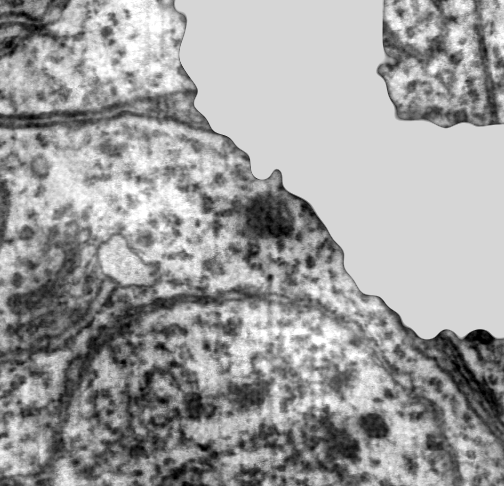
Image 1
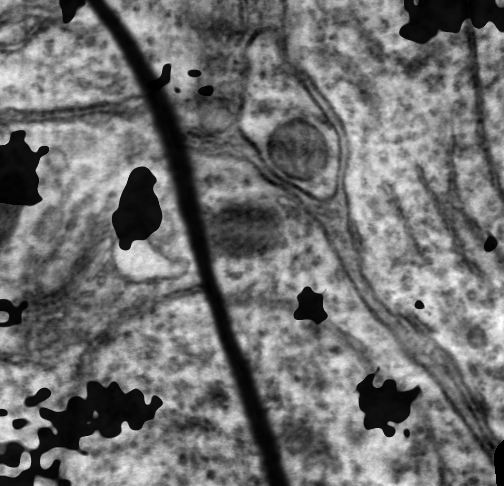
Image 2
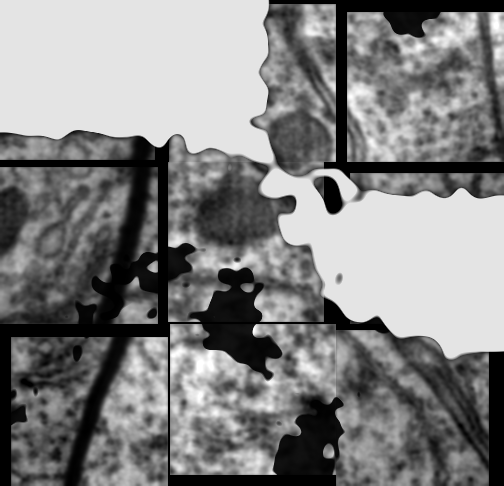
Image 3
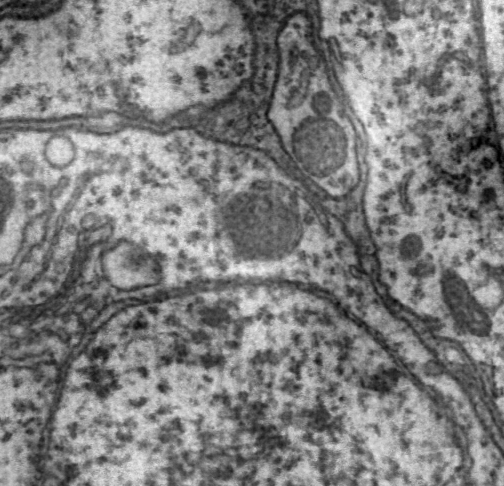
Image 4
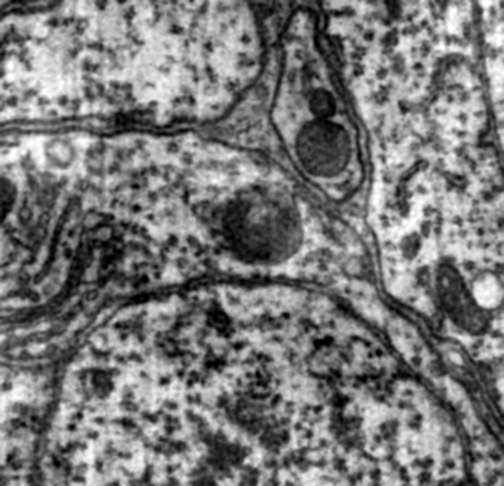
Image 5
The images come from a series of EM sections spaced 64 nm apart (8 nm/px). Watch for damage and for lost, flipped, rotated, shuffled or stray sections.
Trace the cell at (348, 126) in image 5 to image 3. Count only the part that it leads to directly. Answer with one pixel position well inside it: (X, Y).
(291, 120)

